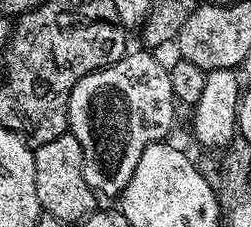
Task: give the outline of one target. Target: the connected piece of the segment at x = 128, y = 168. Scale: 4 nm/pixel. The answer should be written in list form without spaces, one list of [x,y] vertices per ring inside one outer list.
[[[149,49],[130,50],[115,65],[92,71],[83,77],[71,89],[69,94],[69,130],[68,134],[79,141],[83,149],[83,173],[87,185],[98,196],[120,196],[122,189],[131,181],[131,173],[135,173],[135,165],[139,165],[139,157],[147,145],[164,140],[165,135],[173,127],[173,105],[175,98],[172,91],[170,68],[156,59]]]

